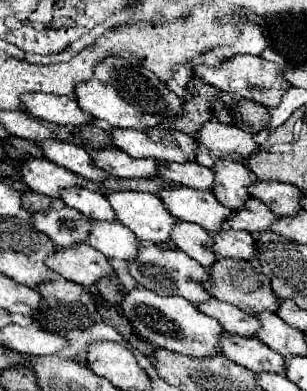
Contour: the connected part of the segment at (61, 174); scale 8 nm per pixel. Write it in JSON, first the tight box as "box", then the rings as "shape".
{"box":[20,158,78,200],"shape":[[[28,158],[20,164],[20,174],[22,180],[28,184],[28,188],[42,192],[50,198],[58,200],[58,194],[62,188],[68,186],[76,186],[78,184],[78,176],[72,174],[70,170],[52,164],[46,158]]]}

